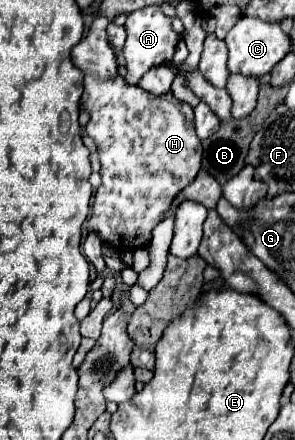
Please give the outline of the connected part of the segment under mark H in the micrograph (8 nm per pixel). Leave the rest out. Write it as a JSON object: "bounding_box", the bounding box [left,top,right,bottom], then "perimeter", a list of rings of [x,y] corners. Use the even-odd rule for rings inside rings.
{"bounding_box":[73,17,201,253],"perimeter":[[[97,17],[89,27],[89,33],[73,47],[73,63],[85,73],[85,93],[81,99],[81,109],[91,113],[85,127],[87,135],[97,143],[101,157],[101,177],[103,183],[95,193],[93,215],[87,221],[87,231],[97,233],[103,243],[111,245],[117,253],[127,253],[139,247],[147,247],[151,241],[151,231],[157,223],[165,219],[175,193],[187,187],[201,169],[201,141],[193,127],[193,109],[187,103],[177,101],[171,93],[161,97],[151,97],[137,85],[127,85],[117,71],[117,59],[107,43],[107,17]]]}

